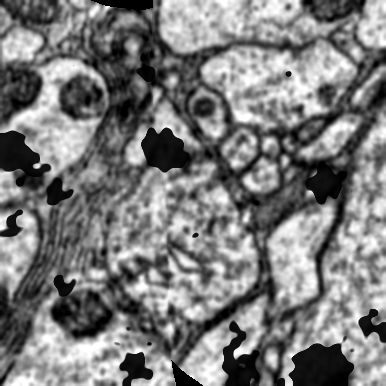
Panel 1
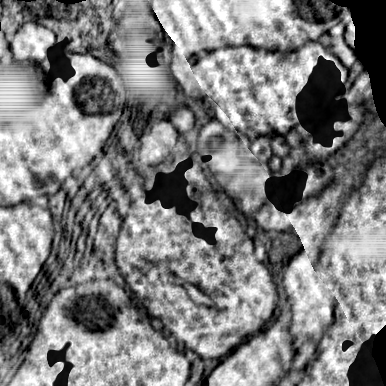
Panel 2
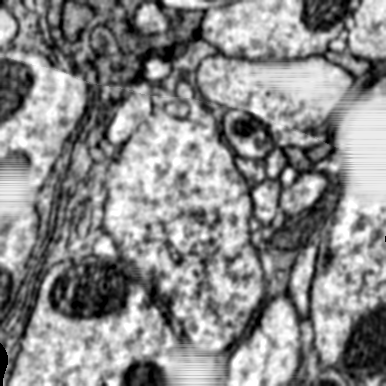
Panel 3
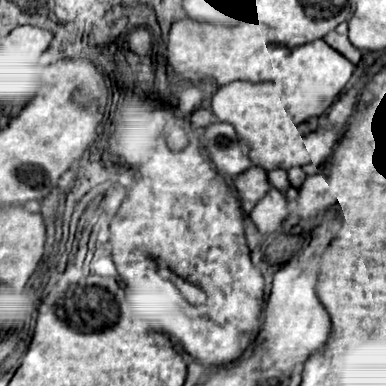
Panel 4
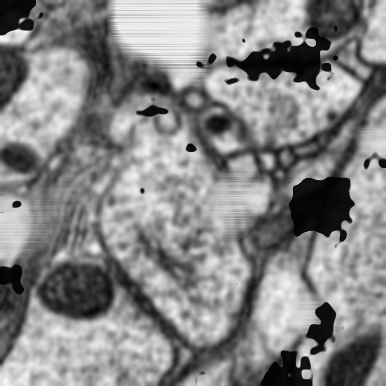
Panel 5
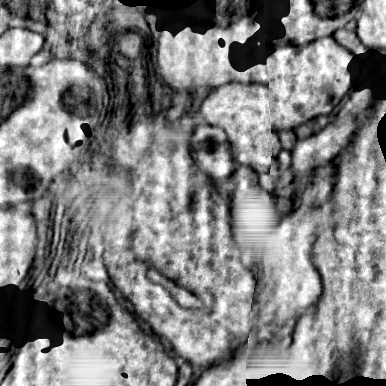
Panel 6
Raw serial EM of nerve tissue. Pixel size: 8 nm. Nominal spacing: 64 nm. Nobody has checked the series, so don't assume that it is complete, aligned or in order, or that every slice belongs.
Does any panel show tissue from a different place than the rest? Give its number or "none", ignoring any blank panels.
none

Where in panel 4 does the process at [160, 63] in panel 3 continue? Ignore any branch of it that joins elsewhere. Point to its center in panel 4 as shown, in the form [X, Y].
[191, 99]

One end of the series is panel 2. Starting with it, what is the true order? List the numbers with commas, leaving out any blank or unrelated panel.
2, 1, 6, 4, 5, 3

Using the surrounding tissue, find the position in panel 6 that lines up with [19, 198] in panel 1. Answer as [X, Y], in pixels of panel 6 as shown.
[18, 199]

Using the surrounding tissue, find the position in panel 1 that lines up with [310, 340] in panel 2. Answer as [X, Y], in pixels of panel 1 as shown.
[297, 304]

